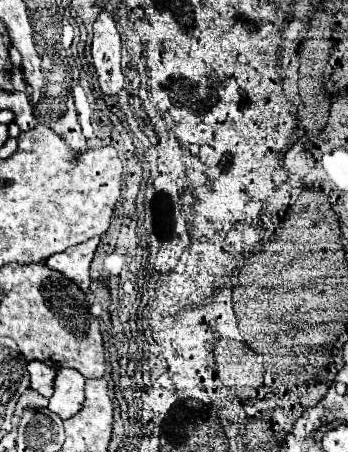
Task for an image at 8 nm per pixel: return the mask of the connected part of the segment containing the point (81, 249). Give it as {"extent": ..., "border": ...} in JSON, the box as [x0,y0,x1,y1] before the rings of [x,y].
{"extent":[45,237,99,291],"border":[[[93,237],[85,243],[73,245],[57,255],[51,255],[45,265],[49,269],[59,271],[61,275],[65,275],[67,279],[71,279],[73,283],[77,283],[77,287],[81,287],[83,291],[89,289],[89,263],[93,259],[93,253],[99,245],[99,237]]]}

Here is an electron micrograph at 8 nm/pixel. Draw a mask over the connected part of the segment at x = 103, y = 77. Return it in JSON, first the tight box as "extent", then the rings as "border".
{"extent":[91,11,123,95],"border":[[[103,11],[95,23],[93,23],[93,45],[91,45],[91,55],[93,55],[93,63],[99,75],[99,87],[105,95],[117,95],[123,89],[123,71],[121,71],[121,37],[119,31],[115,27],[113,17]]]}

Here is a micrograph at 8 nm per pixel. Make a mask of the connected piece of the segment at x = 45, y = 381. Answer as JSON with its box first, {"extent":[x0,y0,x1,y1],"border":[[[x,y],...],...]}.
{"extent":[27,359,55,399],"border":[[[33,359],[33,361],[27,363],[27,371],[29,371],[29,375],[31,375],[31,389],[49,399],[49,397],[53,395],[55,369],[51,369],[49,365]]]}

